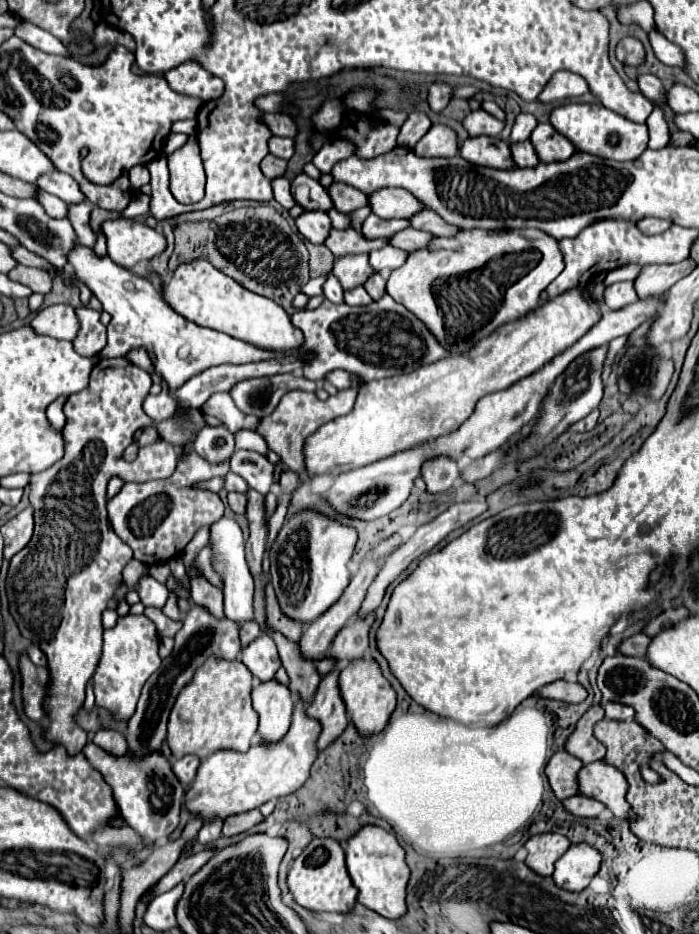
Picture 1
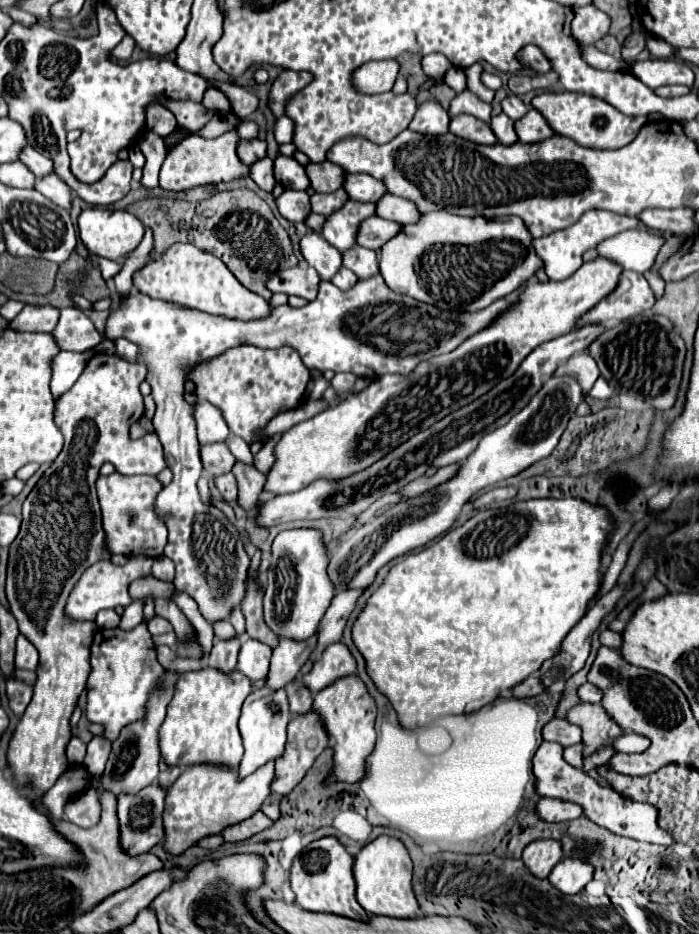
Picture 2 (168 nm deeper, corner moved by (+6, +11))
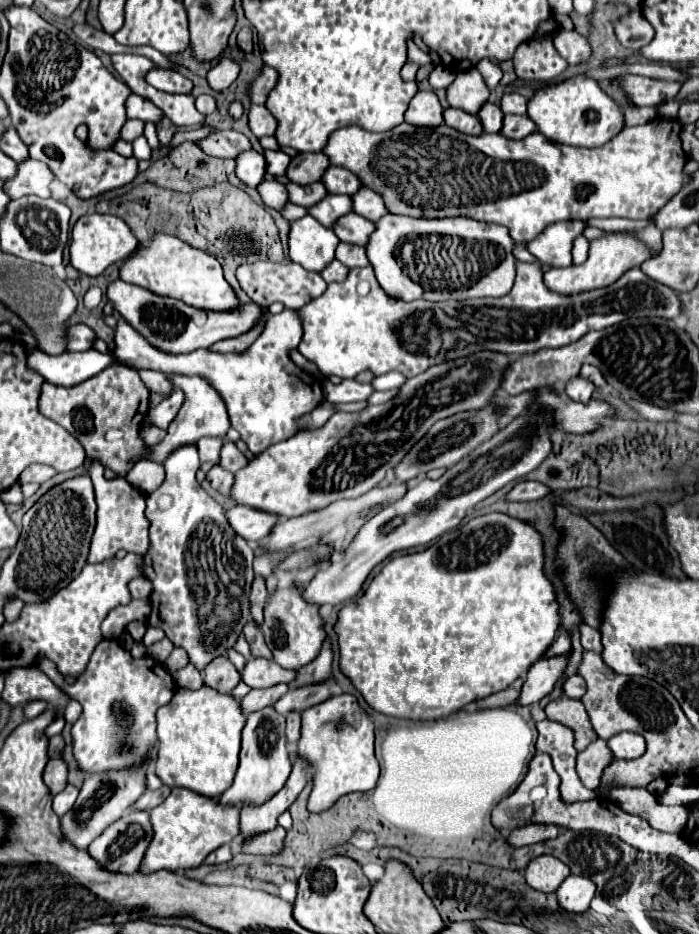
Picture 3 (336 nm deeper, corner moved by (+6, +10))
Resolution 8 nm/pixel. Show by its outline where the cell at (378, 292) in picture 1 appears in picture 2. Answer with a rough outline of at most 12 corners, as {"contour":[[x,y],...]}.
{"contour":[[360,246],[342,254],[342,266],[360,278],[378,274],[378,254]]}

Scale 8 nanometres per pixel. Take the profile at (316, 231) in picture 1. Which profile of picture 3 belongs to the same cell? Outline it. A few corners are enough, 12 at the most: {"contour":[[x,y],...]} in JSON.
{"contour":[[276,179],[260,183],[268,207],[282,211],[290,203],[286,185]]}

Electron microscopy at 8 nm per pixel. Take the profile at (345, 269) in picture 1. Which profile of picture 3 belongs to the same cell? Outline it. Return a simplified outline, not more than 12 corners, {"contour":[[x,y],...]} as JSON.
{"contour":[[328,195],[308,213],[324,227],[352,211],[352,197]]}

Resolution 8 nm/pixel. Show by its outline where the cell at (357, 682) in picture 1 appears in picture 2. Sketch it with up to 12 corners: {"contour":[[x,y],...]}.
{"contour":[[356,676],[314,696],[334,750],[324,784],[356,784],[374,750],[376,704]]}

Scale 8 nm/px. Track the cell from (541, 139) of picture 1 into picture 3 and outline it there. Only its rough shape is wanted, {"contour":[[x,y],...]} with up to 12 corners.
{"contour":[[506,115],[502,133],[524,139],[536,131],[528,115]]}

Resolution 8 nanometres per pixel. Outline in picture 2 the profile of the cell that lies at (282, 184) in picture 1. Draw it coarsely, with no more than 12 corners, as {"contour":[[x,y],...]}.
{"contour":[[260,158],[250,166],[250,178],[266,192],[276,180],[272,160]]}

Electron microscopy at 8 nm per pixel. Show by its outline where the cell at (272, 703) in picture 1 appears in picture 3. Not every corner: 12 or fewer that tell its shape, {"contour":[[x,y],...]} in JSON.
{"contour":[[248,713],[240,767],[220,795],[262,803],[282,789],[292,759],[286,717]]}

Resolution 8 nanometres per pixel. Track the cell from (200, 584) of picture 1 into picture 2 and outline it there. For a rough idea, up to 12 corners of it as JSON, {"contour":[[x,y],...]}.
{"contour":[[228,622],[214,624],[214,634],[220,640],[236,638]]}

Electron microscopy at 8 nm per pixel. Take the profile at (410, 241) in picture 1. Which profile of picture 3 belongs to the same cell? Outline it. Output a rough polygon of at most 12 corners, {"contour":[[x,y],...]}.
{"contour":[[348,213],[334,233],[344,243],[366,247],[376,225]]}

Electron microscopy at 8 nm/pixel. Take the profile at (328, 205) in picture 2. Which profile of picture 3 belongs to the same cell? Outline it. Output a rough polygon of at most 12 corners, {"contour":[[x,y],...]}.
{"contour":[[288,183],[290,201],[302,207],[314,207],[328,189],[322,183]]}

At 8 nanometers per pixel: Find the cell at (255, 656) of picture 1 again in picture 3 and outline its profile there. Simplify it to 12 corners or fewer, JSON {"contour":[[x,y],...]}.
{"contour":[[250,657],[242,671],[248,687],[290,683],[297,671],[264,657]]}

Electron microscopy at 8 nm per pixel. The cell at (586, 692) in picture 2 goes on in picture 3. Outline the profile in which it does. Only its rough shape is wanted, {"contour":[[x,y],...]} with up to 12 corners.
{"contour":[[580,675],[566,679],[564,695],[580,699],[586,693],[586,683]]}

